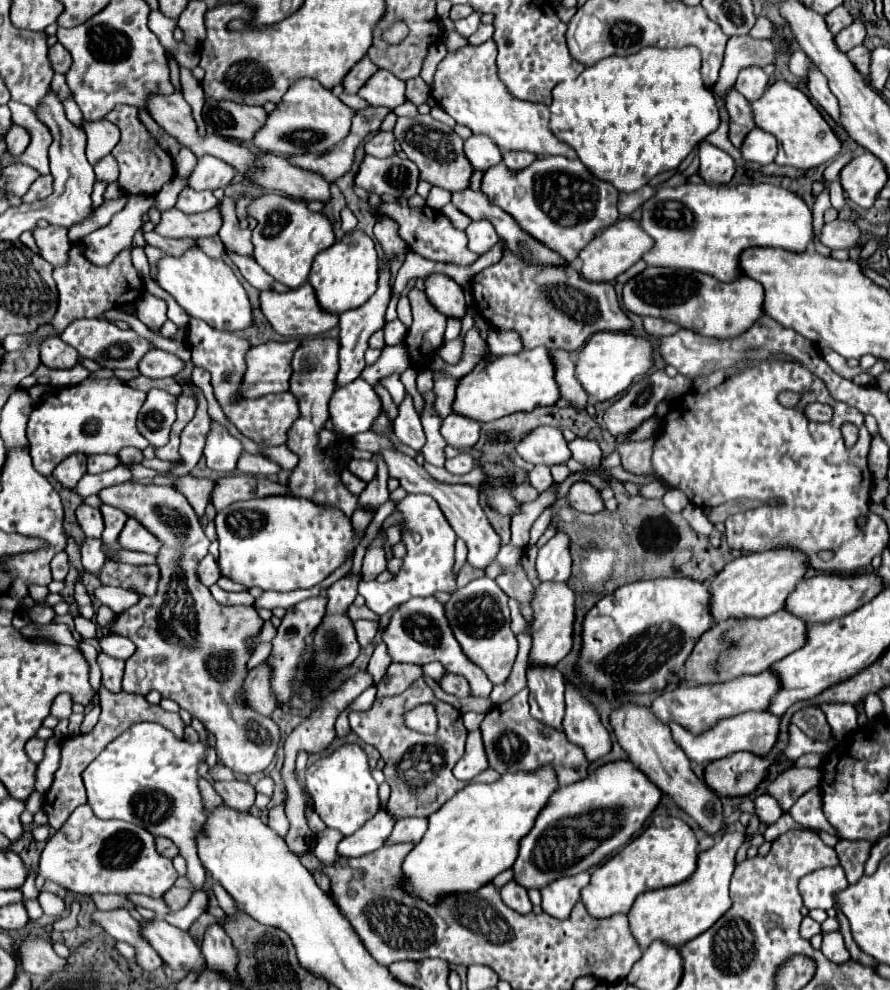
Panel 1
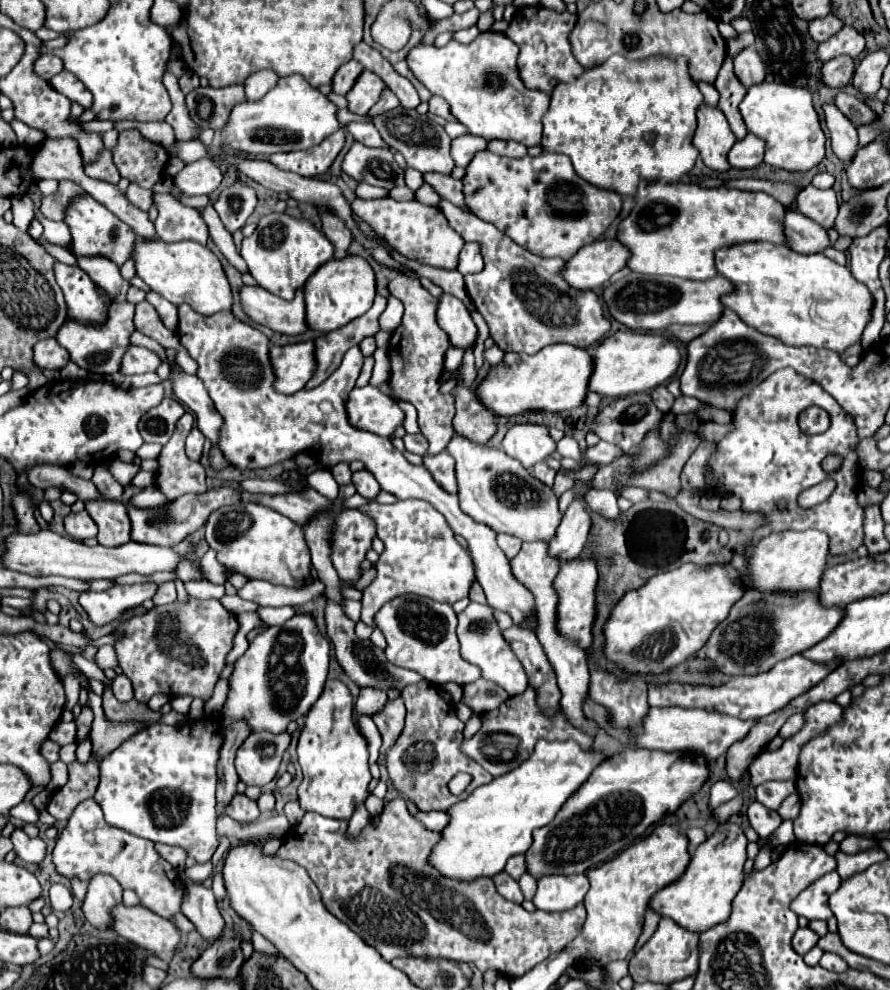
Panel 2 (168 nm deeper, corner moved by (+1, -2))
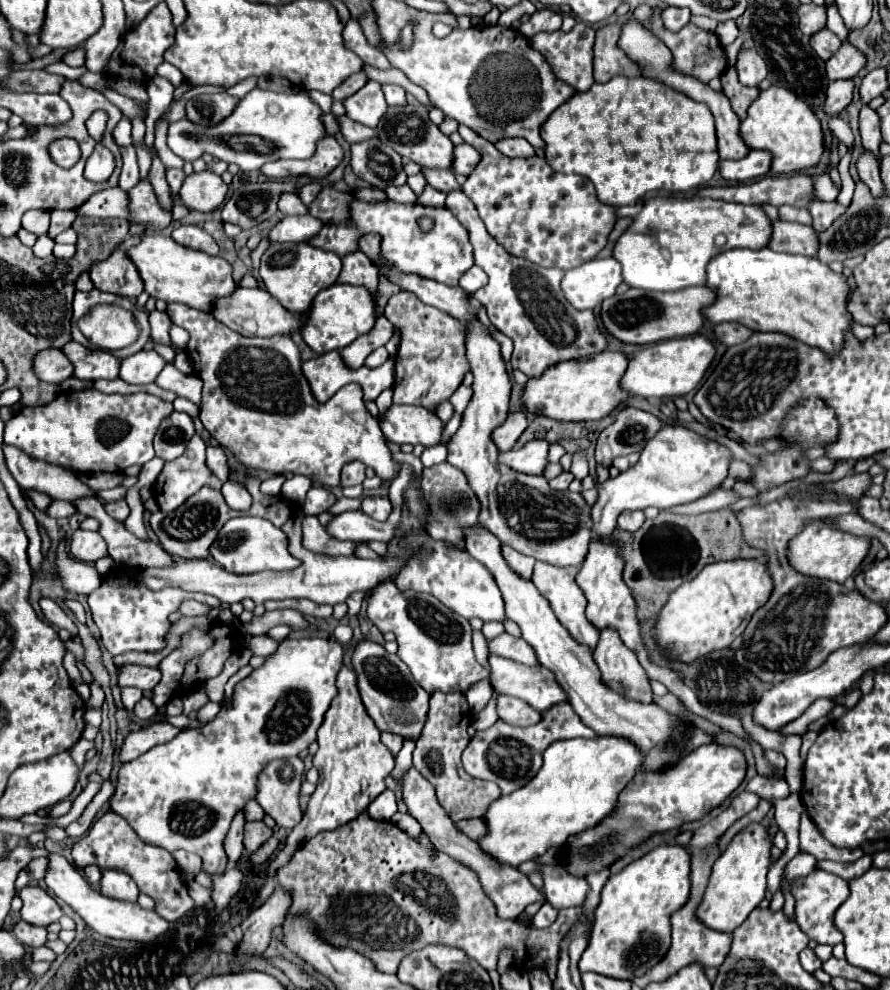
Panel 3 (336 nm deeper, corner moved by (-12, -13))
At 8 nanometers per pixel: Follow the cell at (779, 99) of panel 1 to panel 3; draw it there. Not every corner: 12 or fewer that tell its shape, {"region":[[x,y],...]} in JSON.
{"region":[[778,85],[740,121],[748,149],[772,153],[772,175],[814,167],[820,121]]}

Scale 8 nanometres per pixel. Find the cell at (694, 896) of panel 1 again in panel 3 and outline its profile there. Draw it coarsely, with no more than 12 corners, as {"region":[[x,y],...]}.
{"region":[[746,825],[714,863],[700,921],[732,933],[766,897],[772,837]]}

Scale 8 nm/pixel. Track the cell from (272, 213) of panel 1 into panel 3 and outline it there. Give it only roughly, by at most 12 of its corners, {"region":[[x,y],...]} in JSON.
{"region":[[308,243],[266,249],[260,277],[294,315],[336,283],[342,261]]}

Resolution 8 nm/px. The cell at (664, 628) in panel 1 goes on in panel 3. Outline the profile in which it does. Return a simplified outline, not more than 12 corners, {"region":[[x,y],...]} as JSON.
{"region":[[764,561],[706,565],[656,639],[684,663],[726,649],[770,599]]}

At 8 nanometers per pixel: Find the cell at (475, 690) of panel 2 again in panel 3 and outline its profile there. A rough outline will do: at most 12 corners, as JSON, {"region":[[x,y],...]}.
{"region":[[500,695],[498,717],[516,727],[530,727],[542,713],[522,699]]}

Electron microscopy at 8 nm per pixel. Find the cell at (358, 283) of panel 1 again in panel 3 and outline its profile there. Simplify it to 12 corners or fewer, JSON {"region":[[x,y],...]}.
{"region":[[354,285],[314,297],[300,335],[316,353],[374,327],[374,301]]}

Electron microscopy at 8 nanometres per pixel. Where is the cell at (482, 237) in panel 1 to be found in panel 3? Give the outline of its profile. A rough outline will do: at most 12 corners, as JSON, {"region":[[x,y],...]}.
{"region":[[474,265],[460,277],[466,293],[478,291],[488,281],[486,273]]}

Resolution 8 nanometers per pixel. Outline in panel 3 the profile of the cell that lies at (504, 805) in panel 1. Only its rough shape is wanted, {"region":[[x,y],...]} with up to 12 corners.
{"region":[[564,739],[478,843],[518,867],[598,825],[644,755]]}

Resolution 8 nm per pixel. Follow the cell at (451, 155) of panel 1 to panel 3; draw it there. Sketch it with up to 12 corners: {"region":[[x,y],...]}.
{"region":[[420,103],[388,107],[376,127],[398,155],[450,169],[452,141]]}

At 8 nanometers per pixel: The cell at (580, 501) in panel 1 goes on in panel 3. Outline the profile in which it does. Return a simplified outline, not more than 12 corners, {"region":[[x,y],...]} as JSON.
{"region":[[628,511],[618,517],[618,527],[638,531],[646,521],[644,511]]}

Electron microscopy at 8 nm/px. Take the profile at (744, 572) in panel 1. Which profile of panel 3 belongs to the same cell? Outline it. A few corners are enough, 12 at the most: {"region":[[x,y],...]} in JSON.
{"region":[[808,525],[790,541],[800,573],[844,583],[860,567],[870,537]]}

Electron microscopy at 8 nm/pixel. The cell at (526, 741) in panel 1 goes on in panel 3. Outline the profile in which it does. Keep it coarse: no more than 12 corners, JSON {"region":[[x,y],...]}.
{"region":[[570,705],[532,727],[498,719],[476,731],[466,773],[508,795],[542,767],[546,747],[596,737]]}

